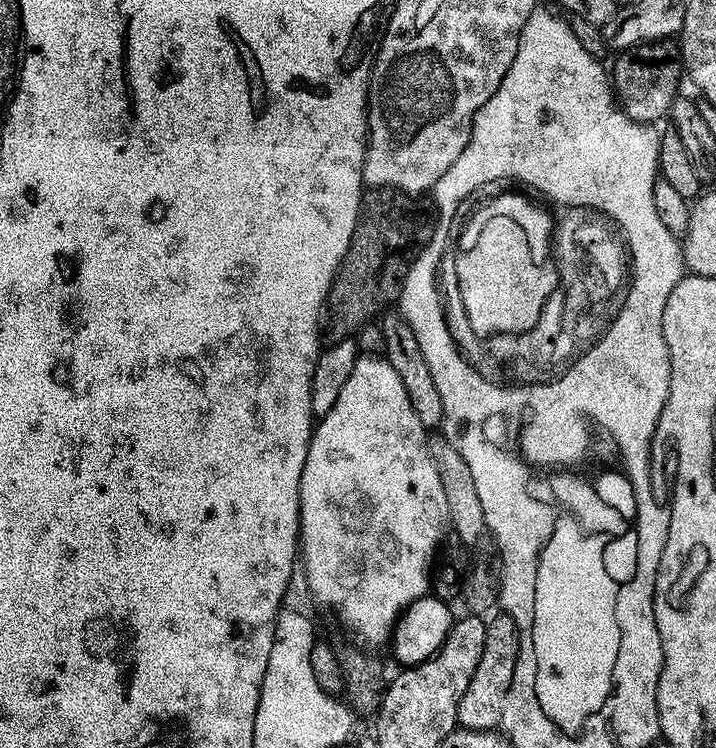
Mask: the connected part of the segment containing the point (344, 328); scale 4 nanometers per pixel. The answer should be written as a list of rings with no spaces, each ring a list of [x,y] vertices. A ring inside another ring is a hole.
[[[380,190],[373,196],[376,197],[369,204],[367,201],[363,205],[352,235],[352,244],[346,250],[344,261],[340,263],[328,292],[326,320],[336,327],[332,332],[333,341],[343,340],[346,333],[355,333],[364,324],[379,317],[388,306],[384,304],[391,300],[393,303],[399,297],[408,271],[412,268],[414,253],[423,248],[432,236],[433,213],[428,213],[416,201],[419,199],[415,195]]]

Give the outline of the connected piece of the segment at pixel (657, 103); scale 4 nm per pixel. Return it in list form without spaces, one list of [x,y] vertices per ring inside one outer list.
[[[671,39],[655,40],[652,44],[639,44],[637,48],[626,48],[619,53],[620,56],[610,64],[610,83],[613,93],[624,113],[639,124],[652,124],[669,115],[672,103],[678,97],[680,76],[682,80],[682,64],[678,59],[678,48]]]

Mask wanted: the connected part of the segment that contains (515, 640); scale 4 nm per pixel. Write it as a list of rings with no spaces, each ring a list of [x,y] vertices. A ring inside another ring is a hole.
[[[507,614],[499,615],[493,615],[487,621],[488,633],[482,658],[478,662],[478,670],[474,670],[474,678],[458,706],[459,727],[469,728],[472,732],[487,732],[495,729],[503,721],[506,698],[514,678],[516,659],[520,653],[520,633],[516,621]]]

